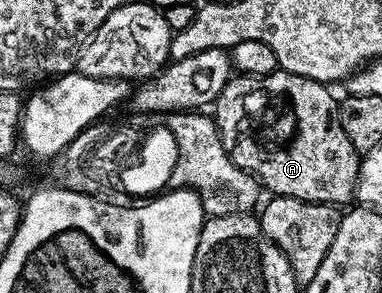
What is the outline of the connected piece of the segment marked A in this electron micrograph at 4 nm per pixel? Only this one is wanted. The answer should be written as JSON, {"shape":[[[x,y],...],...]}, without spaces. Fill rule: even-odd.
{"shape":[[[279,69],[274,71],[274,77],[268,75],[268,81],[262,81],[262,75],[237,74],[229,79],[226,89],[222,89],[214,104],[214,117],[222,117],[222,133],[234,129],[238,122],[236,113],[232,113],[234,99],[238,97],[242,103],[246,91],[258,87],[272,87],[272,91],[290,93],[290,109],[286,109],[288,127],[284,137],[292,137],[296,141],[286,149],[272,151],[266,161],[262,161],[264,155],[260,157],[258,151],[250,151],[244,159],[234,161],[234,165],[238,165],[241,171],[253,172],[267,190],[268,187],[272,190],[273,196],[289,195],[291,199],[300,199],[303,203],[351,204],[356,193],[362,155],[354,149],[354,145],[350,145],[350,137],[346,137],[342,129],[337,96],[332,96],[325,84]],[[224,101],[228,101],[230,113],[222,113],[222,105],[226,105]]]}

